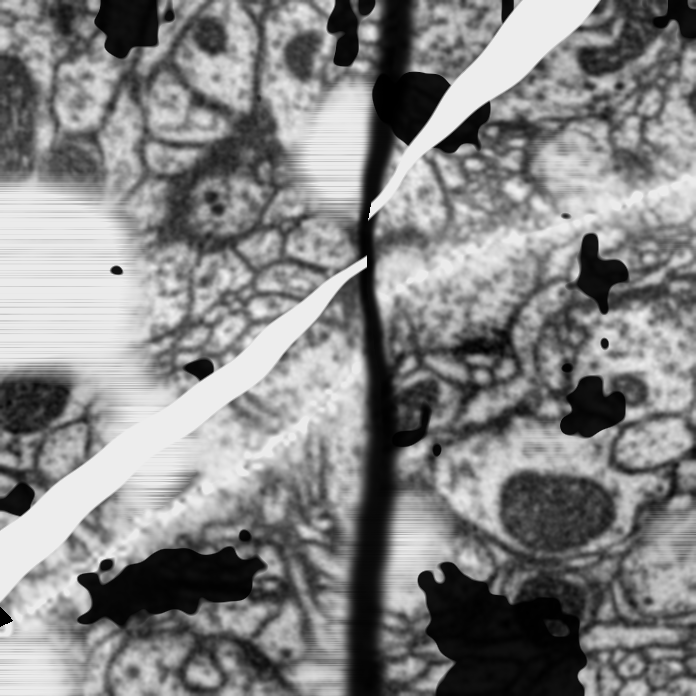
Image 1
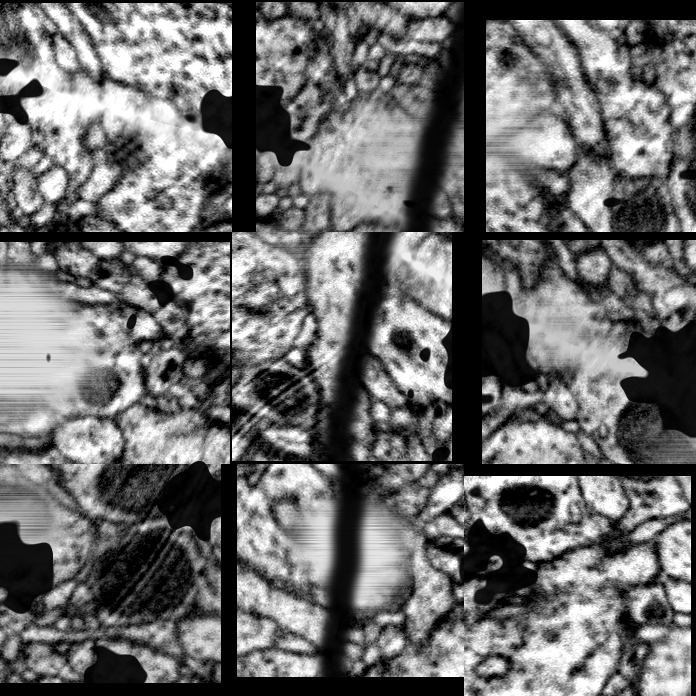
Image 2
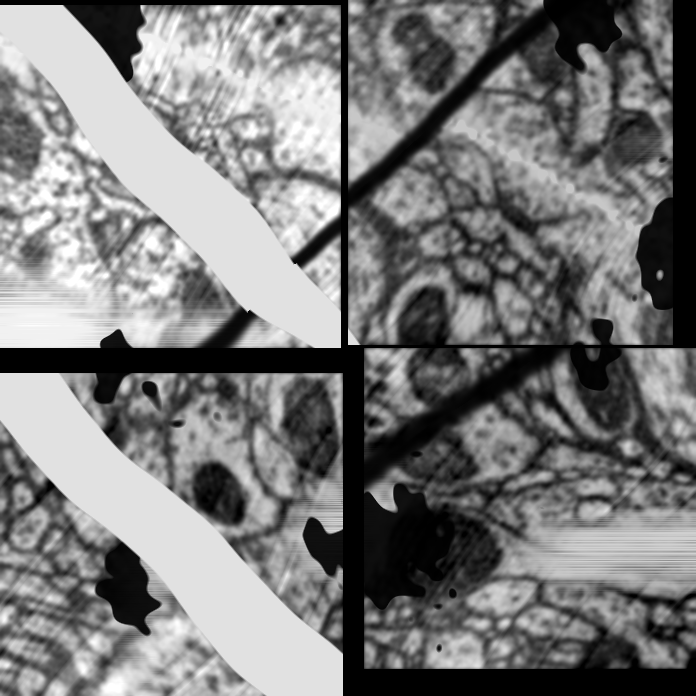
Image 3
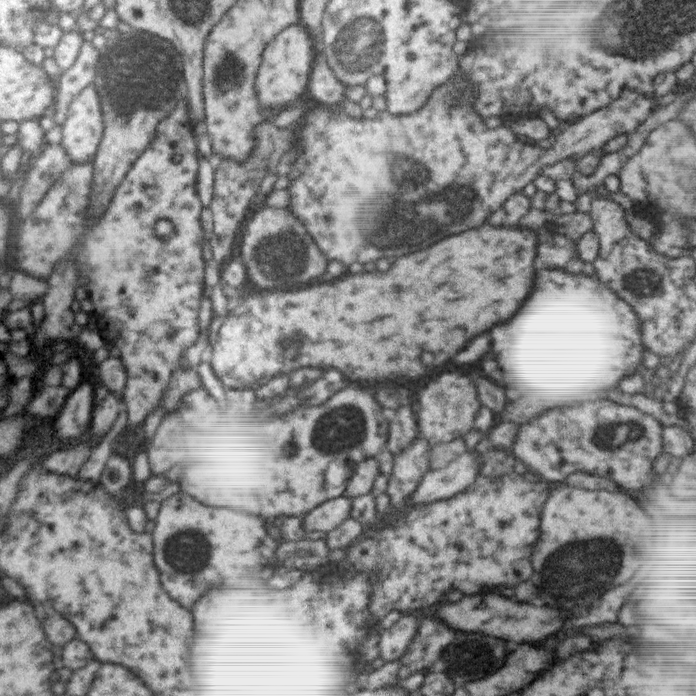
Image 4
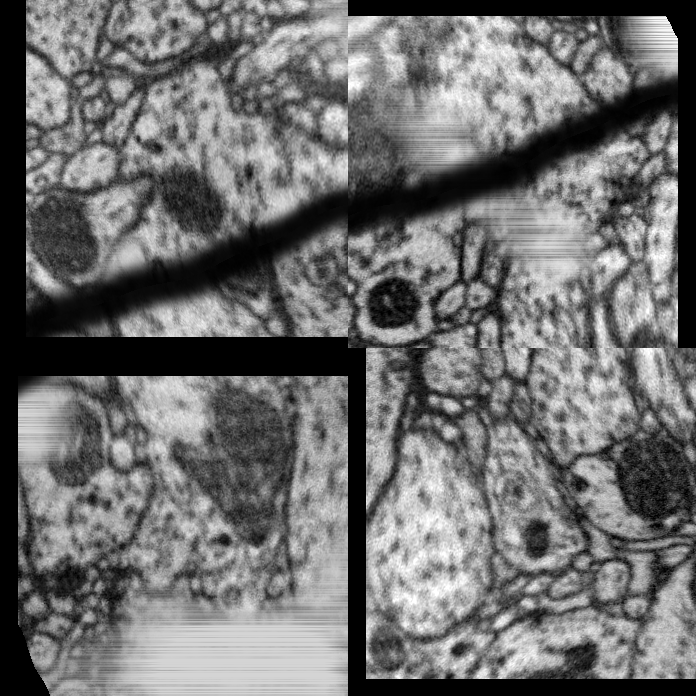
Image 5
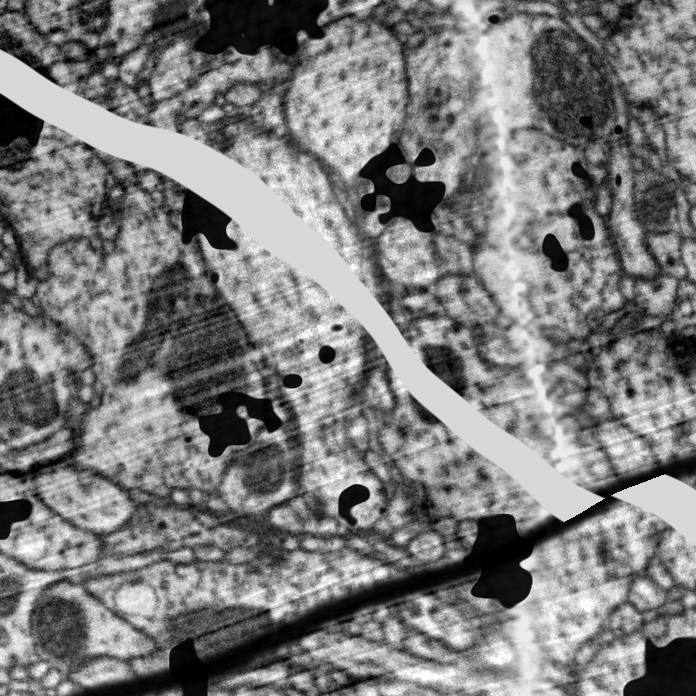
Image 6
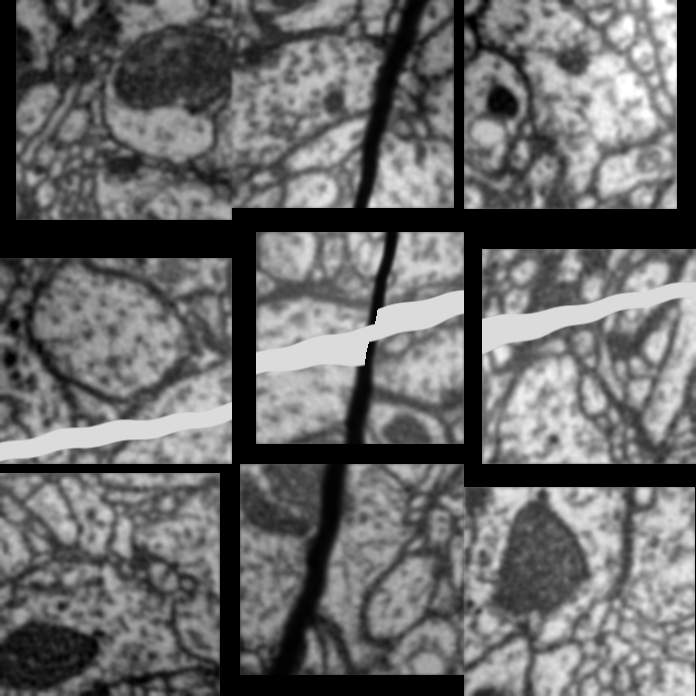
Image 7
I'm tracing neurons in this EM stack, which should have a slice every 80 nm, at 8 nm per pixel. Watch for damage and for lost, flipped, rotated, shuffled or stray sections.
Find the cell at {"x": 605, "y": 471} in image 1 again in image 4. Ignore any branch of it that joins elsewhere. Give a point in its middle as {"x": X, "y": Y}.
{"x": 232, "y": 53}

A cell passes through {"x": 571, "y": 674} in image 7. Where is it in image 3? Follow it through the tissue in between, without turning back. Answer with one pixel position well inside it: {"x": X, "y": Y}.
{"x": 501, "y": 598}

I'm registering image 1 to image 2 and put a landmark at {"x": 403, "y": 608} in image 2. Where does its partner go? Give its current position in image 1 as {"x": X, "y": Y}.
{"x": 311, "y": 658}

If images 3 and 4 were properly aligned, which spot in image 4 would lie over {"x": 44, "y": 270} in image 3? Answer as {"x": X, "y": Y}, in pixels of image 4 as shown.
{"x": 487, "y": 49}

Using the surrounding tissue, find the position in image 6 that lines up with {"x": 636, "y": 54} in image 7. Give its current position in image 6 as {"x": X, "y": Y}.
{"x": 623, "y": 614}

